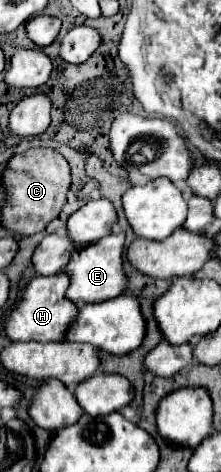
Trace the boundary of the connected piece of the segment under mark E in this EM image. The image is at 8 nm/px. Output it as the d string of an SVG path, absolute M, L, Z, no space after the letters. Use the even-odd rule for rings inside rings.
M113 233L77 251L65 269L71 275L67 297L75 303L97 303L97 301L105 301L121 295L125 291L123 247L125 247L125 233Z

